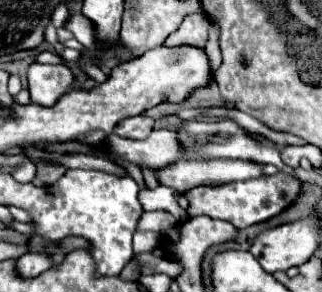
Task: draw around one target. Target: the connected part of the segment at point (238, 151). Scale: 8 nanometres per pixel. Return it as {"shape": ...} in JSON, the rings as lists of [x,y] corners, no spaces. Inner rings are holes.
{"shape":[[[223,119],[223,121],[215,121],[215,123],[185,121],[185,125],[181,125],[181,129],[179,129],[179,141],[183,143],[183,147],[187,147],[187,153],[185,153],[183,159],[217,159],[217,157],[253,159],[257,163],[271,163],[281,173],[291,173],[291,169],[285,167],[285,163],[281,161],[281,155],[279,155],[277,149],[261,147],[261,145],[253,143],[247,137],[247,131],[243,127],[239,127],[237,123],[233,123],[231,119]]]}

